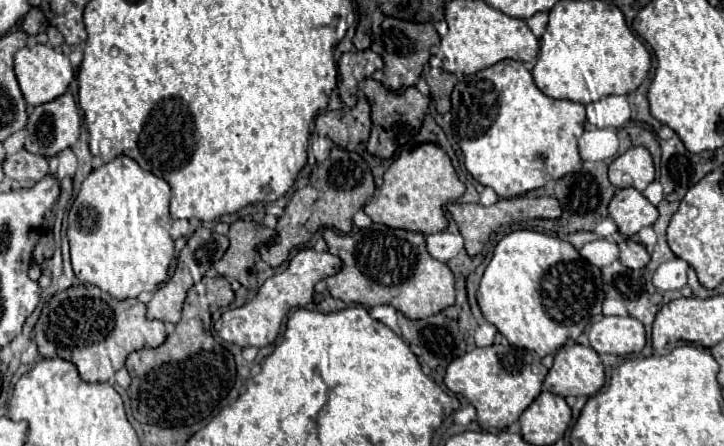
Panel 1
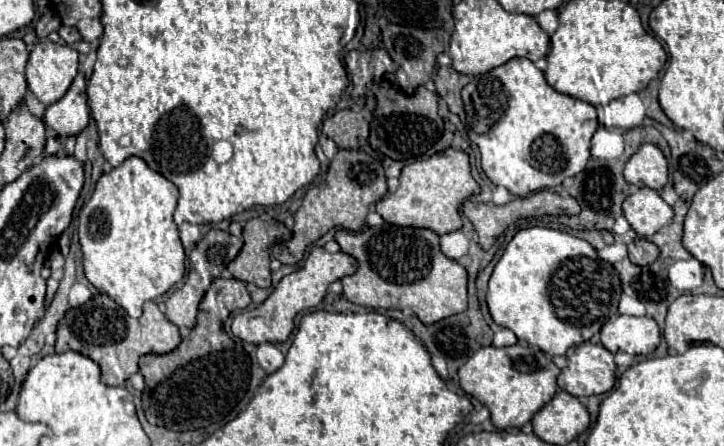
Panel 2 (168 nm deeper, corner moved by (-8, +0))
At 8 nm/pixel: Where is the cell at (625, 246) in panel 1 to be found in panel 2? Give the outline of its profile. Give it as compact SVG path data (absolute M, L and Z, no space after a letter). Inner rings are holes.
M637 238L629 244L629 260L635 262L637 266L649 266L657 260L657 256L659 256L659 248L647 238Z

